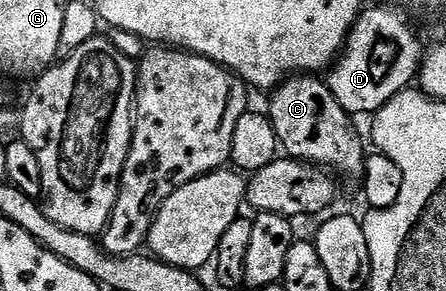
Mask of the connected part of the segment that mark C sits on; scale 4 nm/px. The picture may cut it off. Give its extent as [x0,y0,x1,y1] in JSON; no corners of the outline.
[270,73,365,176]

